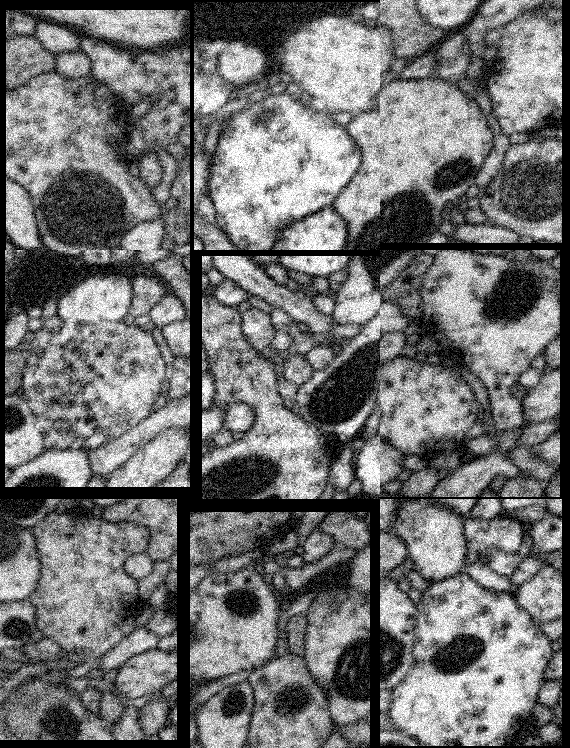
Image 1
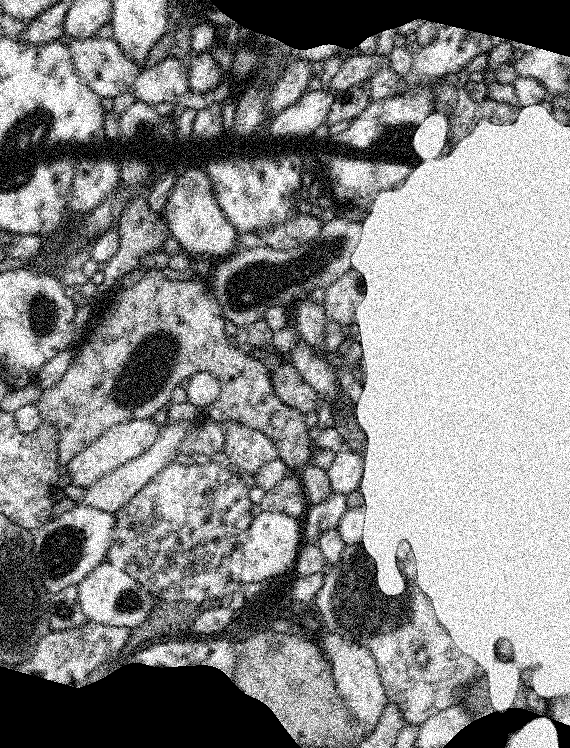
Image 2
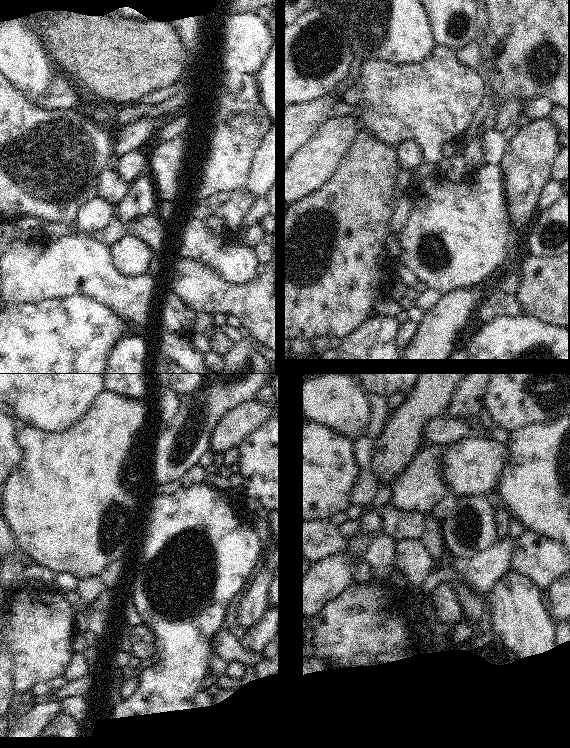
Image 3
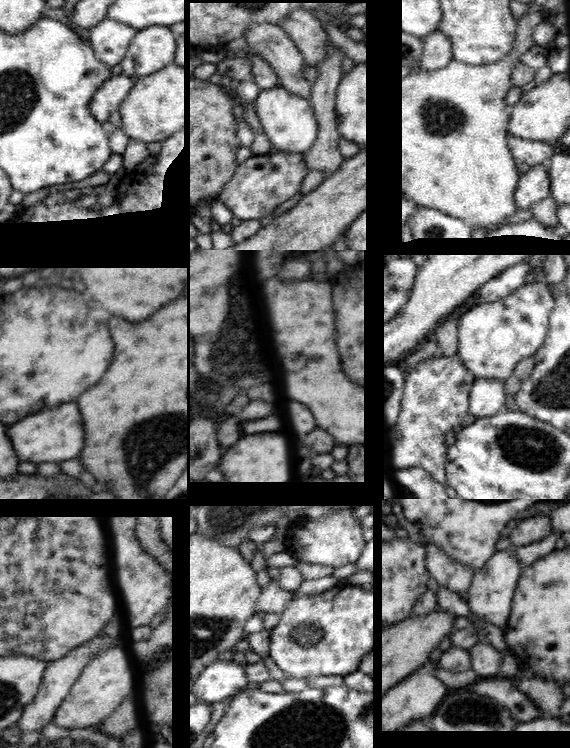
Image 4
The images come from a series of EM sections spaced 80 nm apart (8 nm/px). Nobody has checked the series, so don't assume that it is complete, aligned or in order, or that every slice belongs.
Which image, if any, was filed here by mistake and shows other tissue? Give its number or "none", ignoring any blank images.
none

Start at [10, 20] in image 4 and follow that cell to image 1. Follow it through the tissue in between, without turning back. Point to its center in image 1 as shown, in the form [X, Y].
[434, 536]

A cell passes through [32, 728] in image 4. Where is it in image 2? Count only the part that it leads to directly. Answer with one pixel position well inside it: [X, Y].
[108, 494]

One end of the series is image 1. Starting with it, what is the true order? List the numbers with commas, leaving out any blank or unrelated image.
1, 2, 3, 4

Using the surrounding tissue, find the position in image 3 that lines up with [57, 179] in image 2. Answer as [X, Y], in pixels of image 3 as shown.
[497, 392]

